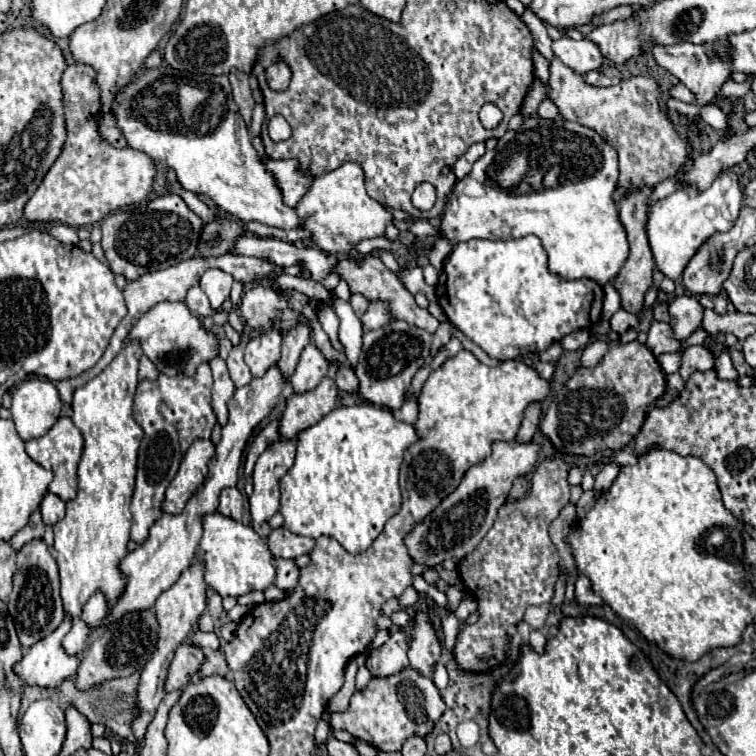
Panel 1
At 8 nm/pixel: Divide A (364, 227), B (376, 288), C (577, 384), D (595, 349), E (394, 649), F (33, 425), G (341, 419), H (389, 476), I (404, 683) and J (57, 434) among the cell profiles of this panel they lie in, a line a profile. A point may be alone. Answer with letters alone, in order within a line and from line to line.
A
B
C
D
E
F
G H
I
J

